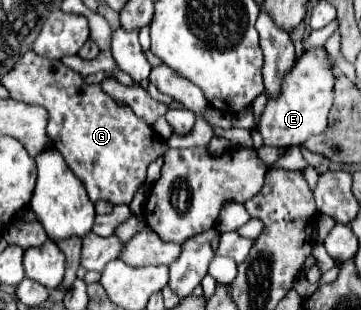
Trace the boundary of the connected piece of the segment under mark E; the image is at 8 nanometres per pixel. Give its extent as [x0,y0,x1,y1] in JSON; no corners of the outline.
[258,49,334,147]

